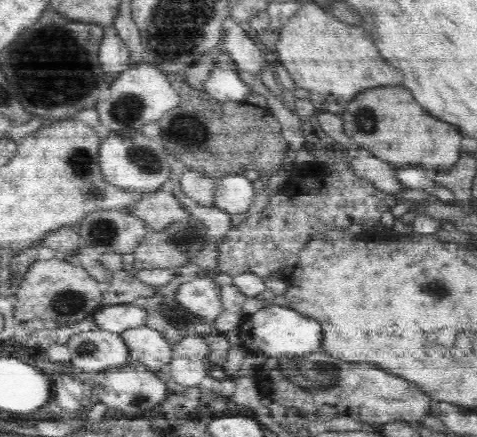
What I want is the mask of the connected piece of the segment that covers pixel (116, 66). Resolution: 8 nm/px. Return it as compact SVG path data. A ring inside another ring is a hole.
M113 26L103 29L103 38L98 55L100 55L102 69L106 73L116 73L118 75L118 73L126 71L133 65L129 62L126 44Z

